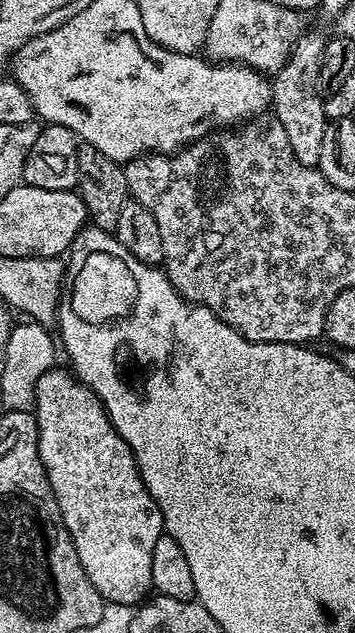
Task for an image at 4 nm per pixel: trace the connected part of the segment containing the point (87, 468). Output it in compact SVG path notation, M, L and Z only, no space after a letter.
M54 366L43 373L35 390L34 405L41 461L55 498L61 503L61 520L71 534L75 554L79 554L87 578L91 578L95 590L99 590L108 603L140 605L153 588L151 554L155 554L155 542L159 542L165 523L155 498L151 498L143 482L133 451L109 421L109 415L92 388L78 380L72 371L65 369L64 372L60 366Z

